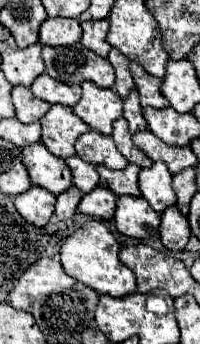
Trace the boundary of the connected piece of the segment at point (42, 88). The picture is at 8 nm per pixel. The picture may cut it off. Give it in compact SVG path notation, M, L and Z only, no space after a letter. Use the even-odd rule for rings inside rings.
M47 73L39 75L33 85L31 85L31 93L37 99L43 99L51 105L65 105L65 107L73 107L75 101L79 101L79 85L59 85L57 81L51 81L47 77Z

